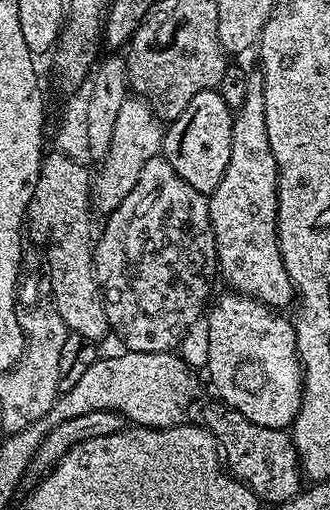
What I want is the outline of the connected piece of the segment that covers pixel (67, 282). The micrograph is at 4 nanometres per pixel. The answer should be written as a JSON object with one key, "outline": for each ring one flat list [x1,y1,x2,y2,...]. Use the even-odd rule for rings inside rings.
{"outline":[[48,152,43,163,39,167,37,185,33,189,33,197,27,206,25,216,25,227,31,231,51,231,47,239,47,267,45,274,51,280,51,292,53,301,57,305,57,313,61,313,61,321,65,321,68,332,79,335,85,341,100,341,109,335,111,326,109,317,105,313,105,301,103,290,99,288,99,282,95,276,95,265,93,262,93,231,91,235,91,215,93,208,91,204,91,182,92,172,87,172,84,164,77,159,58,152]]}

